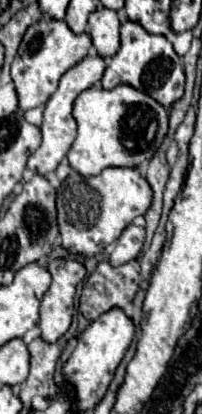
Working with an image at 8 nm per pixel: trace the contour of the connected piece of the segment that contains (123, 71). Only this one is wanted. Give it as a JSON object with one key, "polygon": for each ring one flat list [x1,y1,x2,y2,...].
{"polygon":[[126,21,120,29,120,49,110,59,102,77,104,89,112,89,120,83,128,83,156,99,164,109,172,109,172,105,184,95,184,67,172,43,164,35,152,35,140,23]]}

